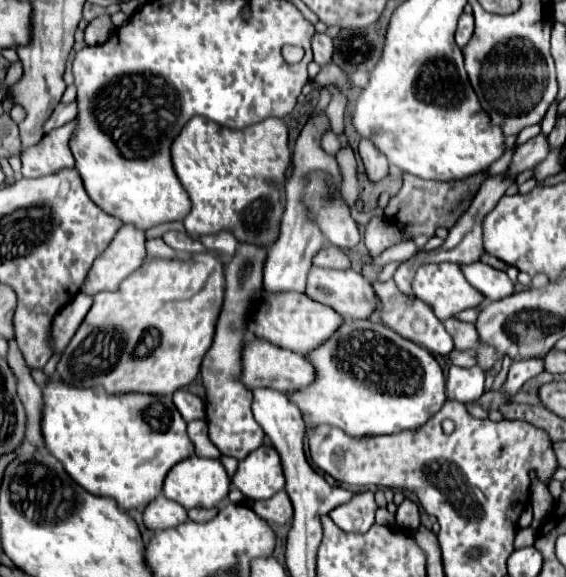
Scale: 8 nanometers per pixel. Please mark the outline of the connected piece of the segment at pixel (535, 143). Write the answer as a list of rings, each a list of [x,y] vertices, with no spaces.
[[[541,132],[539,136],[531,138],[529,142],[521,144],[513,156],[513,162],[509,166],[509,172],[513,176],[517,176],[519,172],[523,170],[531,170],[535,168],[539,162],[543,162],[549,154],[549,142],[547,142],[547,136]]]

